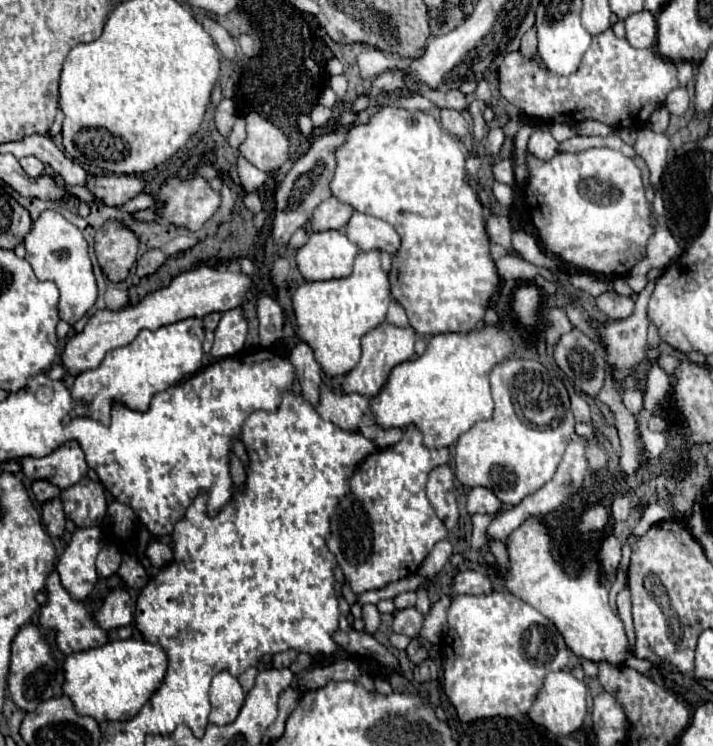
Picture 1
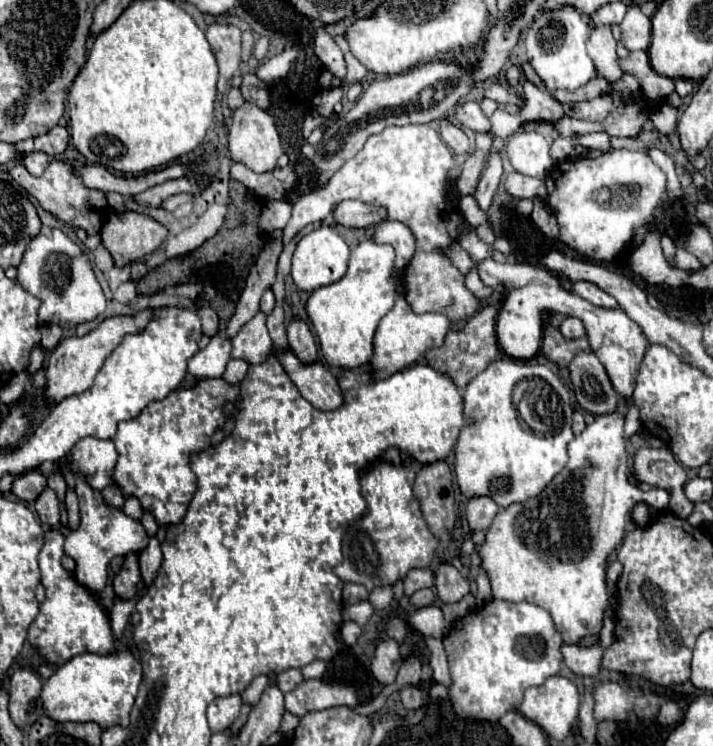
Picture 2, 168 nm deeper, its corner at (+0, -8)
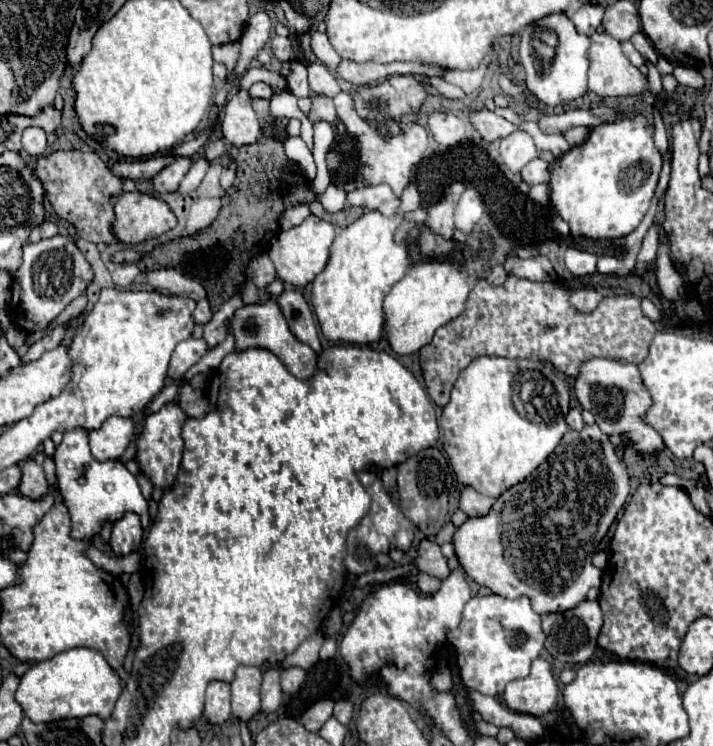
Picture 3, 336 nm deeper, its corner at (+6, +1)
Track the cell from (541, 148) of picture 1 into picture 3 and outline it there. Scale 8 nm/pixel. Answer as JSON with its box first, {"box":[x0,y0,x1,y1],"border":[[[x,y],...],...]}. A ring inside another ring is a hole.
{"box":[500,131,538,171],"border":[[[526,131],[510,133],[500,141],[500,157],[510,171],[520,171],[526,163],[538,157],[534,139]]]}

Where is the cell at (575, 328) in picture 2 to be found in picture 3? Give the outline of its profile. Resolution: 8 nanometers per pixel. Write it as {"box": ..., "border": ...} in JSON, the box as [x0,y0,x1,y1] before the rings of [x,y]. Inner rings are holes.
{"box":[570,289,600,313],"border":[[[580,289],[570,295],[570,301],[578,313],[592,313],[592,309],[596,309],[596,305],[600,303],[600,295],[596,291]]]}

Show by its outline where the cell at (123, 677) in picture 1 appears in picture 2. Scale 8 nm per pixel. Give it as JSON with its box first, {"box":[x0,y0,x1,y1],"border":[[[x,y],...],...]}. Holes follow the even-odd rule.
{"box":[42,644,142,730],"border":[[[118,644],[114,654],[78,654],[60,666],[42,686],[44,712],[54,722],[96,722],[102,730],[120,724],[128,726],[130,710],[142,682],[142,664]]]}

